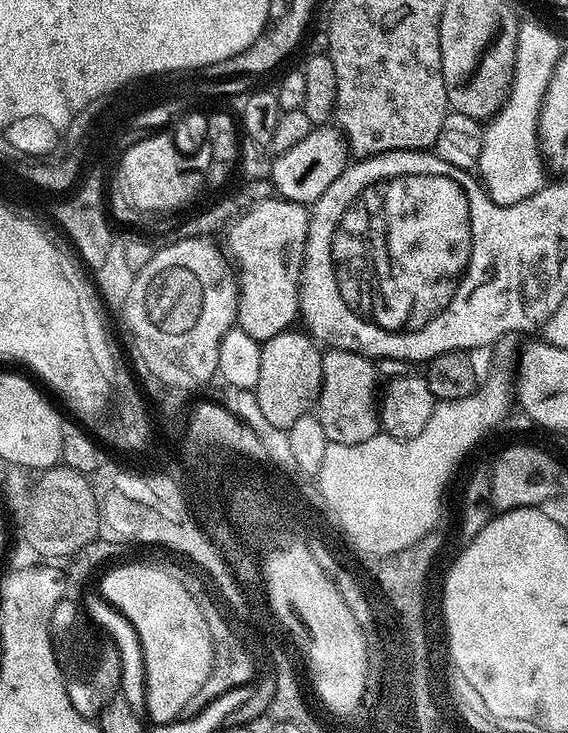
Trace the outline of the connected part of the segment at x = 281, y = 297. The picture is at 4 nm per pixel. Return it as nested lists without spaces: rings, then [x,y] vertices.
[[[273,198],[254,204],[251,208],[241,211],[241,216],[229,223],[227,255],[234,265],[238,277],[238,310],[236,319],[238,327],[259,342],[265,342],[280,332],[289,331],[292,324],[300,316],[302,269],[304,266],[304,248],[308,244],[309,209],[303,204],[292,200]]]

